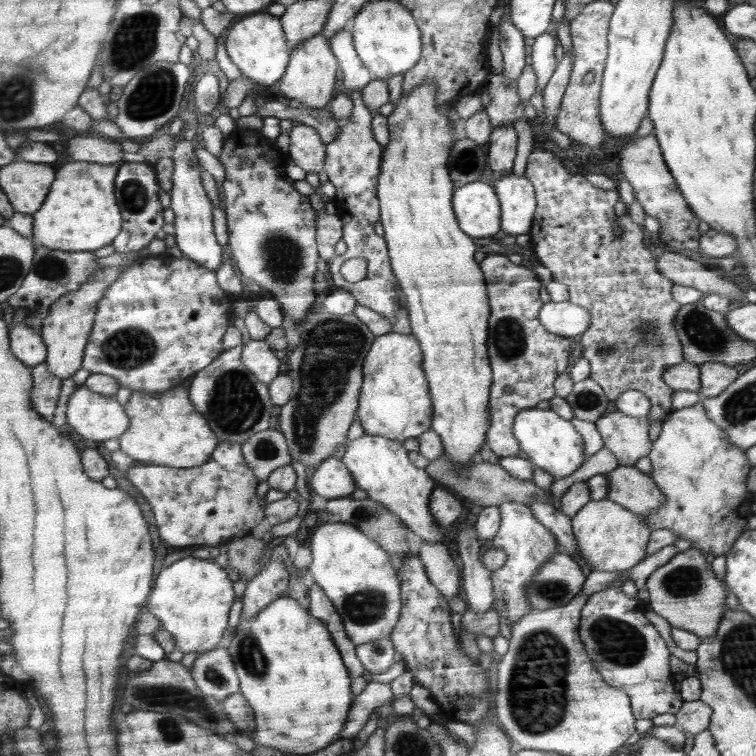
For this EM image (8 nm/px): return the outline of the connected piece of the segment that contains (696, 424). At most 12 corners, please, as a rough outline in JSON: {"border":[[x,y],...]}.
{"border":[[702,400],[673,411],[648,458],[644,516],[725,556],[750,516],[746,450]]}

